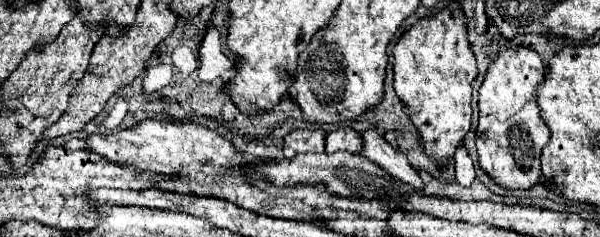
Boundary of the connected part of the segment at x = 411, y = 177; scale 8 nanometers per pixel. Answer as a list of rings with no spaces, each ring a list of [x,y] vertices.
[[[370,129],[370,131],[364,131],[362,139],[364,139],[364,155],[372,163],[376,163],[382,169],[386,169],[394,179],[398,179],[398,181],[402,181],[402,183],[406,183],[406,185],[422,191],[424,185],[422,185],[420,175],[412,169],[412,165],[408,163],[406,155],[402,151],[396,151],[384,139],[384,135],[380,135],[378,131]]]

